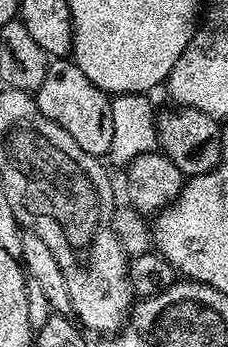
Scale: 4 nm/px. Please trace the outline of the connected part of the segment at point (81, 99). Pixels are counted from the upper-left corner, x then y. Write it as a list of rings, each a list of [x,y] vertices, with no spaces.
[[[52,60],[45,71],[45,83],[41,83],[34,98],[41,115],[53,119],[57,127],[69,131],[73,143],[77,143],[81,151],[100,159],[108,156],[113,138],[112,98],[103,89],[89,83],[85,71],[81,71],[74,60]]]

